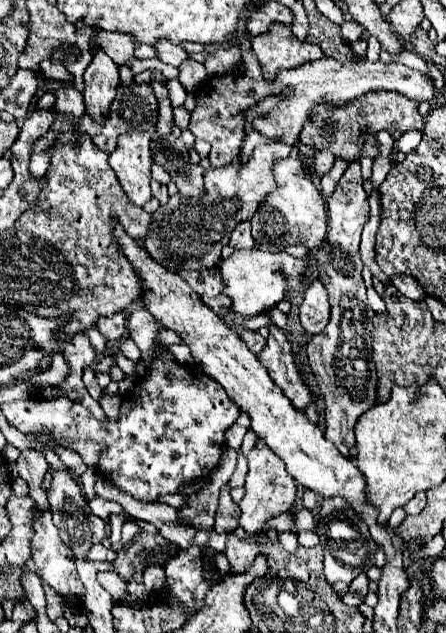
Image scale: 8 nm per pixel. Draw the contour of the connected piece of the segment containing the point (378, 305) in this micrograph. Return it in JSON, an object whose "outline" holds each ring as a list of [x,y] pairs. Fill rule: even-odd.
{"outline":[[[368,287],[368,303],[374,309],[374,313],[384,313],[384,309],[386,309],[382,297],[374,291],[374,287]]]}

